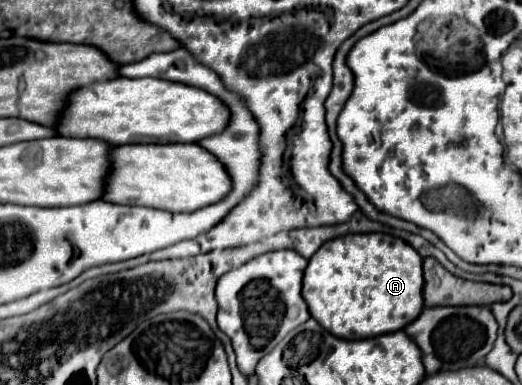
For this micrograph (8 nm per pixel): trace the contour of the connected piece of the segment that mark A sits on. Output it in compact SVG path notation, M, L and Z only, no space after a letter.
M387 233L345 235L327 241L309 259L303 299L313 319L341 339L367 339L401 331L423 309L423 269L419 253Z

